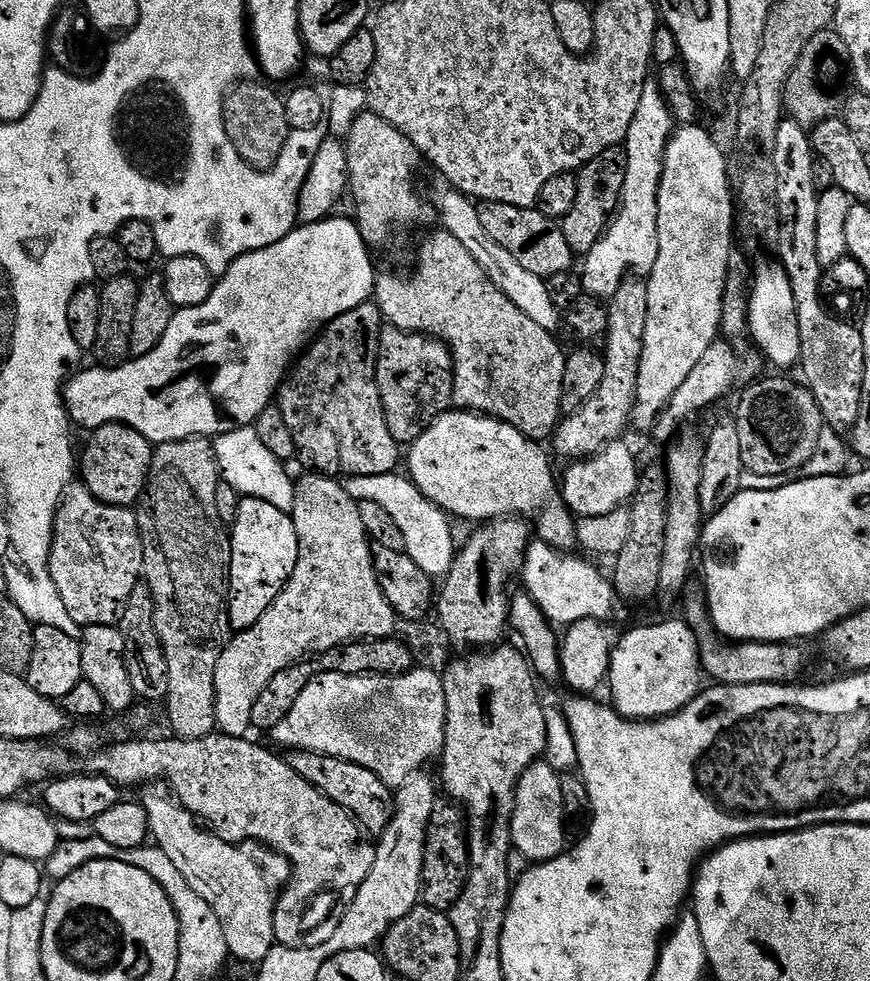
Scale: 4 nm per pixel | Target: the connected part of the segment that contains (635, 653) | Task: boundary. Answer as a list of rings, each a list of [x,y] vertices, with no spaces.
[[[676,618],[676,620],[664,620],[661,624],[644,624],[641,628],[632,628],[619,641],[615,641],[612,649],[612,664],[609,666],[608,677],[606,679],[607,687],[612,687],[612,700],[617,712],[622,716],[628,717],[630,720],[646,720],[654,721],[660,720],[663,716],[673,716],[675,712],[680,712],[687,706],[693,698],[700,695],[702,691],[702,669],[700,667],[700,647],[696,641],[696,635],[690,630],[690,626],[684,623],[683,619]]]

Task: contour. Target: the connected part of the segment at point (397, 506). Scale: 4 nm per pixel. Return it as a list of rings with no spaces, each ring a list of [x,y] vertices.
[[[395,472],[390,475],[351,476],[345,479],[343,485],[357,503],[374,501],[386,508],[394,524],[402,531],[407,555],[417,563],[420,570],[433,578],[442,578],[448,574],[458,551],[457,544],[454,544],[451,519],[436,504],[430,503],[407,475]]]

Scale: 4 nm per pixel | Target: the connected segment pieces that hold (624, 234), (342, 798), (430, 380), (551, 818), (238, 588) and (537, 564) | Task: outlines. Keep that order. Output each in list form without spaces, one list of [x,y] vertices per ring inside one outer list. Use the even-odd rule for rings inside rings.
[[[659,83],[645,84],[642,102],[638,102],[638,114],[634,114],[628,139],[622,145],[628,156],[628,165],[626,186],[622,186],[619,209],[594,250],[583,257],[582,275],[587,295],[611,298],[629,276],[651,273],[654,262],[658,262],[658,192],[664,174],[664,155],[673,131],[674,113],[668,97],[664,95]]]
[[[292,750],[287,753],[286,759],[294,774],[306,778],[310,786],[352,813],[365,833],[379,834],[386,830],[394,814],[394,792],[386,786],[386,782],[382,782],[382,778],[378,778],[378,774],[374,774],[374,770],[366,770],[366,766],[358,766],[354,762],[317,752]]]
[[[385,323],[384,329],[380,332],[380,345],[376,351],[376,381],[386,414],[386,426],[390,426],[390,434],[394,434],[397,444],[410,446],[441,414],[453,407],[452,350],[434,336],[422,336],[414,332],[398,330],[393,324]]]
[[[545,762],[531,764],[522,774],[516,787],[516,801],[512,815],[512,846],[526,854],[532,864],[545,864],[566,850],[564,835],[564,807],[562,806],[561,773]]]
[[[253,496],[241,499],[238,518],[230,525],[232,561],[228,571],[228,617],[233,629],[254,626],[286,586],[298,566],[298,534],[289,513]]]
[[[533,539],[524,555],[523,591],[540,607],[548,623],[553,626],[569,626],[582,619],[610,621],[612,611],[615,610],[616,604],[618,605],[618,597],[611,579],[607,575],[603,576],[592,565],[595,563],[591,559],[583,555],[572,555],[576,554],[551,548],[545,540]]]

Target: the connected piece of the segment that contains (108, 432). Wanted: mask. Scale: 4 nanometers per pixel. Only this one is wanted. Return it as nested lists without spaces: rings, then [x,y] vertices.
[[[107,424],[101,428],[95,429],[91,433],[88,445],[84,448],[84,460],[79,461],[78,472],[82,475],[82,482],[94,494],[96,500],[101,500],[103,504],[118,506],[119,508],[132,508],[144,494],[144,488],[148,484],[148,475],[152,465],[152,453],[154,445],[152,441],[147,440],[138,430],[134,430],[125,424]]]

